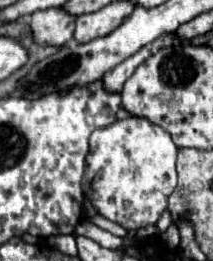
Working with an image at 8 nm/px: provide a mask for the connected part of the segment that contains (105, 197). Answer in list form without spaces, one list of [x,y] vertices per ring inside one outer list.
[[[130,117],[124,121],[114,121],[104,129],[96,129],[90,137],[92,153],[86,157],[86,173],[82,181],[84,195],[106,219],[124,225],[128,231],[156,225],[160,213],[168,207],[168,197],[176,189],[176,145],[160,125],[148,119]]]

